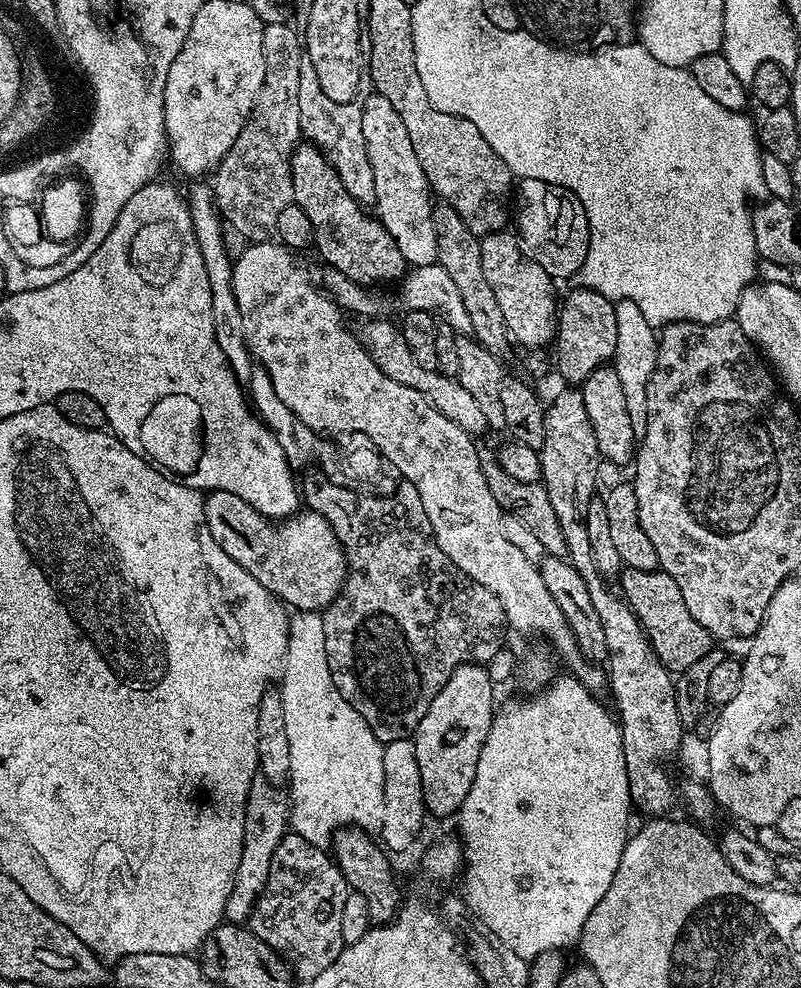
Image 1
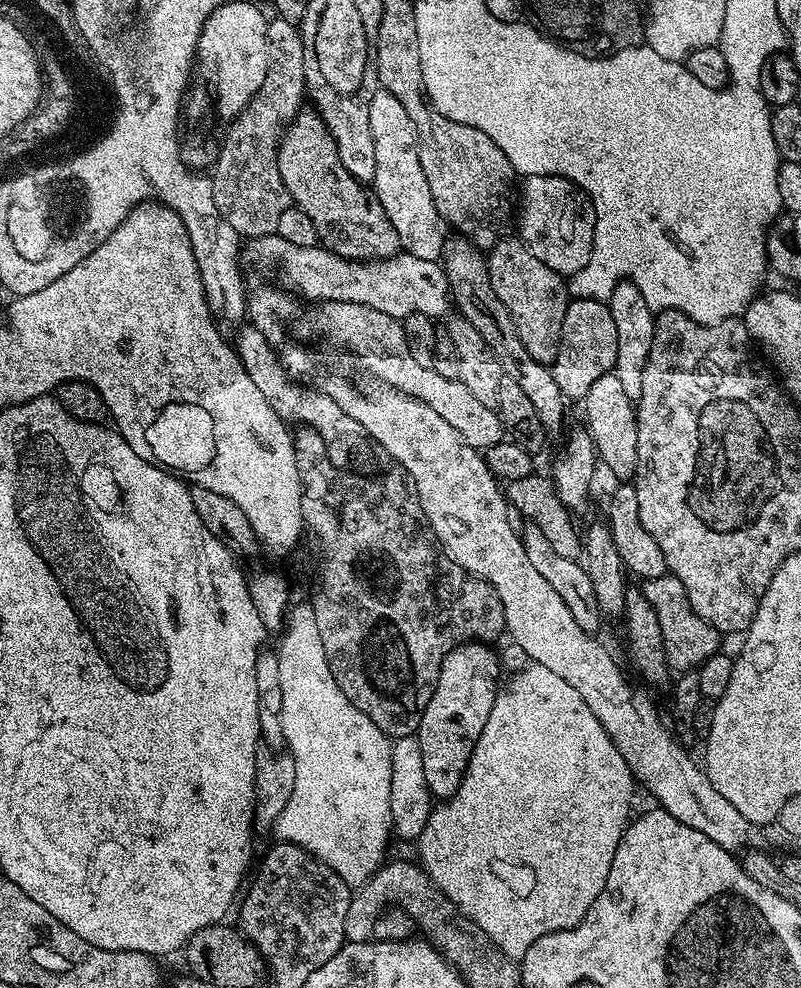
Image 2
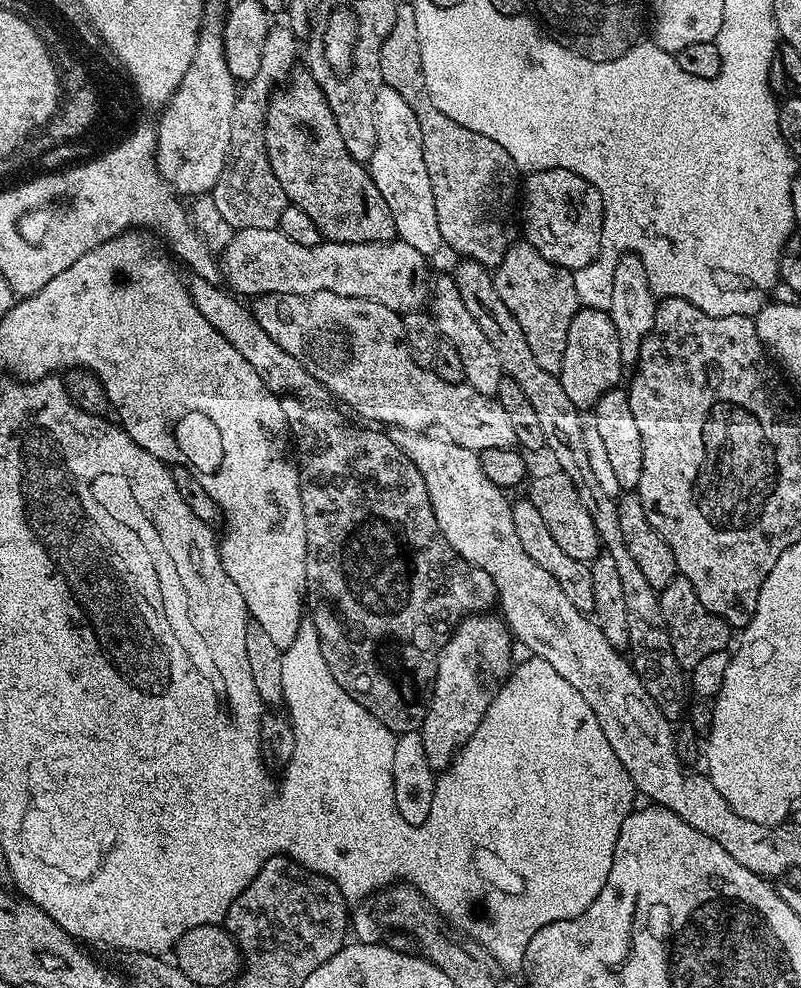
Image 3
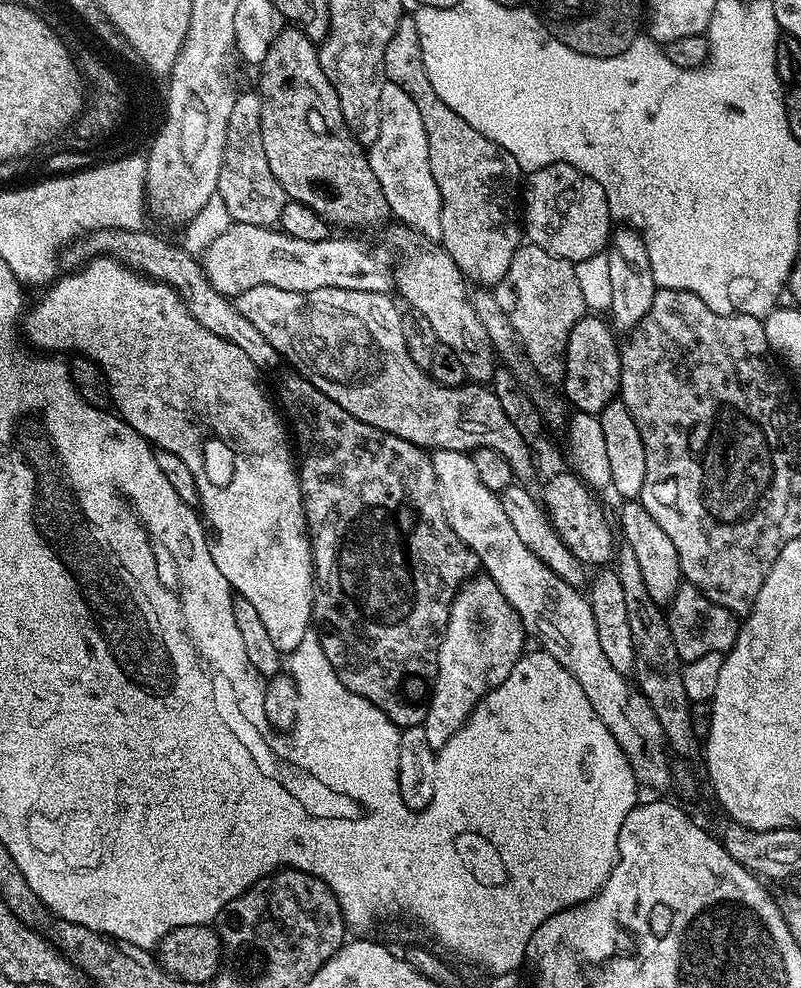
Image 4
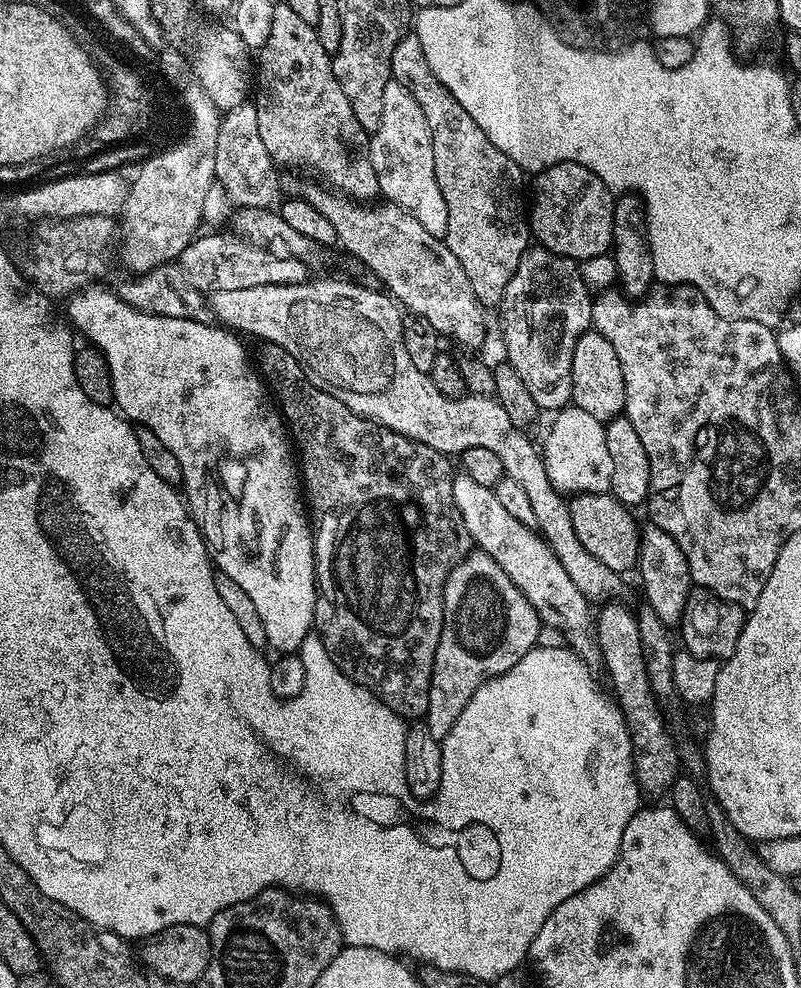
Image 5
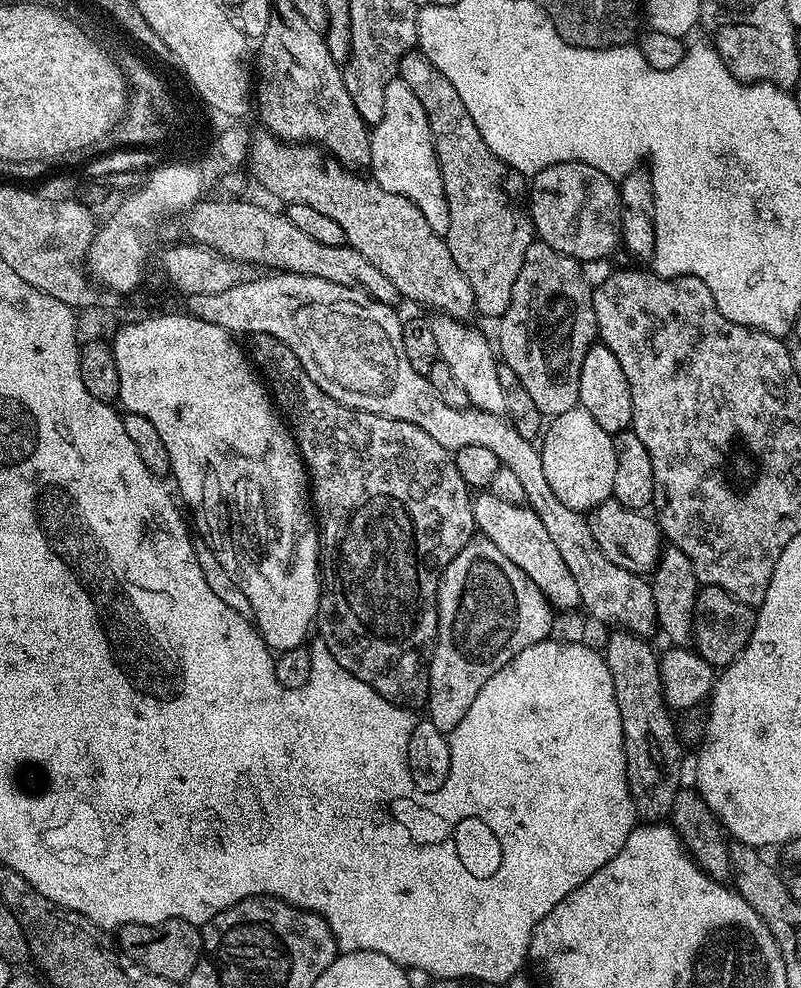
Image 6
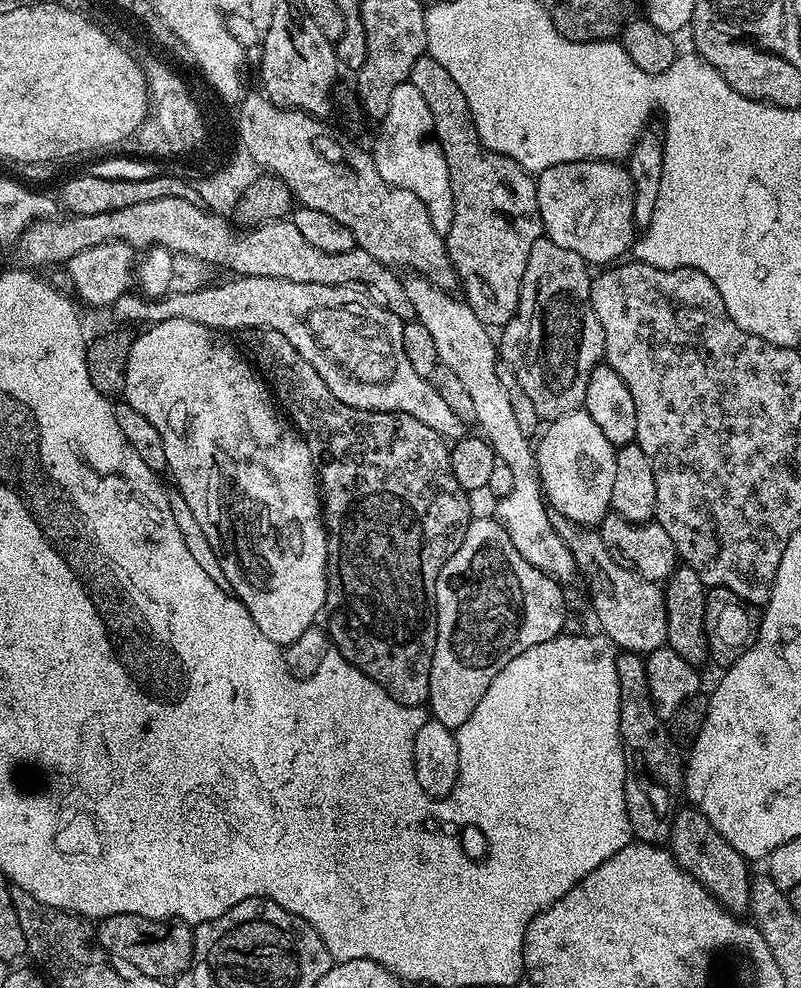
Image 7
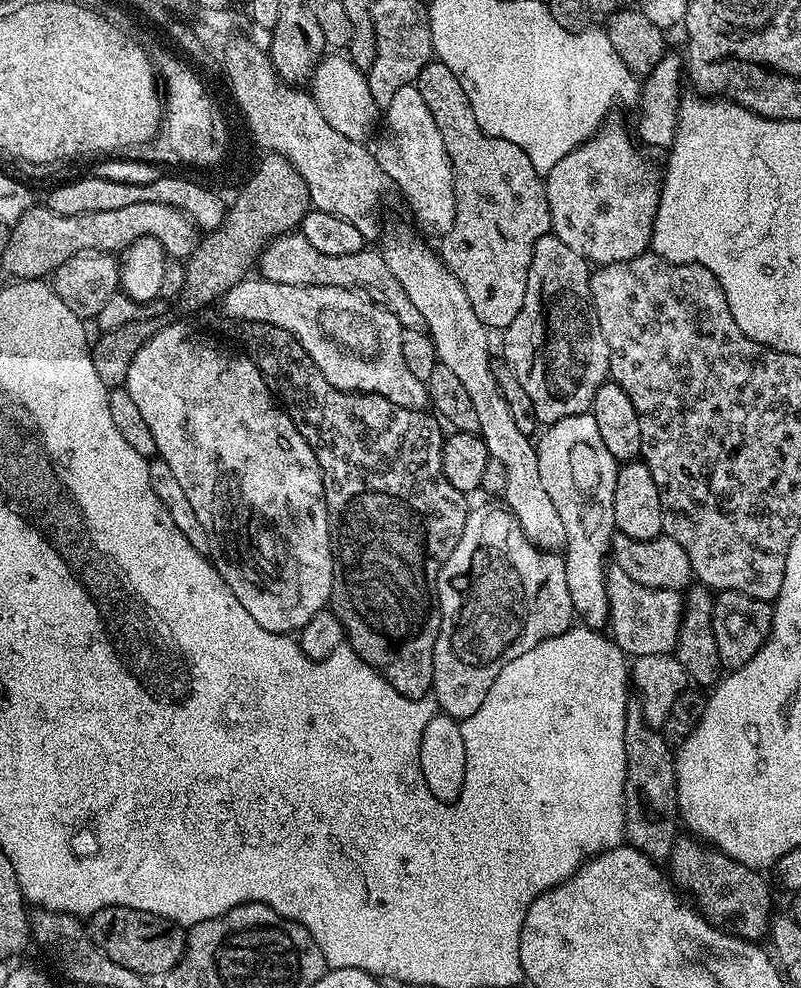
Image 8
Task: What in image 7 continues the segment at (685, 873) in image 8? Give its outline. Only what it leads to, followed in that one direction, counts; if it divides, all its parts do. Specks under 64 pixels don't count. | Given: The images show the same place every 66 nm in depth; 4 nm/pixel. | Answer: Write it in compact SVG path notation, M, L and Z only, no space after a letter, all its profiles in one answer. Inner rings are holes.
M681 807L672 823L670 851L684 872L688 872L709 892L725 910L733 914L744 914L749 911L750 886L753 873L748 872L749 861L744 859L697 808Z

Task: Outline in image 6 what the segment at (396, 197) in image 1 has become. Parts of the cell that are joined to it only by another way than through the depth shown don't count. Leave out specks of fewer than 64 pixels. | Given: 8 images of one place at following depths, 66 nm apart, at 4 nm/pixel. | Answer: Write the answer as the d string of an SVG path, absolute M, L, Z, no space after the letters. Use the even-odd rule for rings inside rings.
M394 79L390 82L390 86L386 86L386 110L382 113L382 122L378 122L370 132L372 141L370 142L370 176L376 181L378 186L382 186L382 190L390 190L390 194L398 194L402 198L406 198L410 202L414 202L414 206L418 206L418 210L422 210L422 218L426 218L426 222L430 222L430 230L434 230L438 235L447 237L448 227L450 226L450 206L446 202L446 190L442 186L442 174L440 173L440 163L436 157L434 150L434 138L430 134L430 122L426 118L426 110L422 106L422 102L418 102L418 97L414 95L414 90L410 90L410 86L406 86L406 82Z

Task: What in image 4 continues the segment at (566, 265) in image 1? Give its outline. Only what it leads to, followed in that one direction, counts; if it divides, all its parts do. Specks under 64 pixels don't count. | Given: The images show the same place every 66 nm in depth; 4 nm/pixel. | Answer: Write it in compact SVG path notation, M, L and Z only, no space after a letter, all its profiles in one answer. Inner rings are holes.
M551 164L536 168L527 173L528 189L522 192L522 232L531 243L538 245L546 254L554 254L563 260L581 262L592 260L603 253L610 244L614 231L614 221L610 206L606 202L606 190L594 182L592 176L583 176L580 171L569 164Z

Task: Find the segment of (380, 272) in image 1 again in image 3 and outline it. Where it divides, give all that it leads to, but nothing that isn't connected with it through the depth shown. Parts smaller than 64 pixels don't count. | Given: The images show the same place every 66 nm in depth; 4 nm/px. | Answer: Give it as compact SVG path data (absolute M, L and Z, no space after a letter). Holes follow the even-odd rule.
M307 70L293 71L291 78L292 81L273 91L264 127L266 154L278 186L282 186L291 203L310 214L325 241L382 243L397 239L386 198L382 198L378 186L374 186L371 171L350 158L342 134L338 134L338 122L334 122L334 114L318 82L314 82Z

